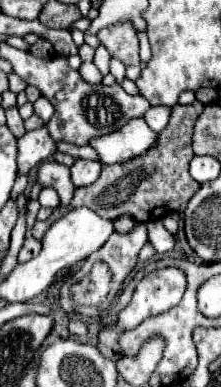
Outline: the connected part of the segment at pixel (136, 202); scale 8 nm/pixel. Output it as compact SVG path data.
M193 101L191 105L175 105L171 109L169 125L159 133L153 149L143 155L127 161L125 165L105 165L99 179L93 185L75 189L71 199L71 209L89 207L99 215L107 217L105 211L129 211L129 217L135 221L155 221L167 213L183 213L187 209L189 199L199 191L199 183L189 175L189 163L193 159L191 135L197 117L203 111L203 103Z

